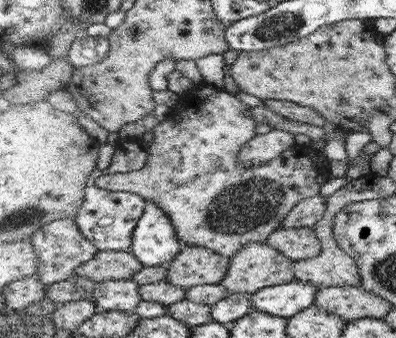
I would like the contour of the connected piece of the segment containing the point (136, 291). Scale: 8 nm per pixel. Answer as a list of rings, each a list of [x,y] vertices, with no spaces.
[[[135,279],[99,282],[93,301],[103,312],[135,310],[143,301],[140,290],[141,284]]]

